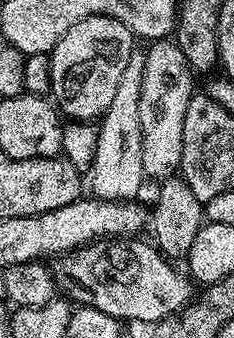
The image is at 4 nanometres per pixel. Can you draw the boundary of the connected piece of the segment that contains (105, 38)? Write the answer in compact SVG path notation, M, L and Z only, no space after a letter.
M89 16L73 24L73 28L61 36L49 57L51 94L64 119L90 123L107 113L113 104L121 74L135 50L135 42L131 38L134 38L131 29L121 24L121 20L109 16Z

